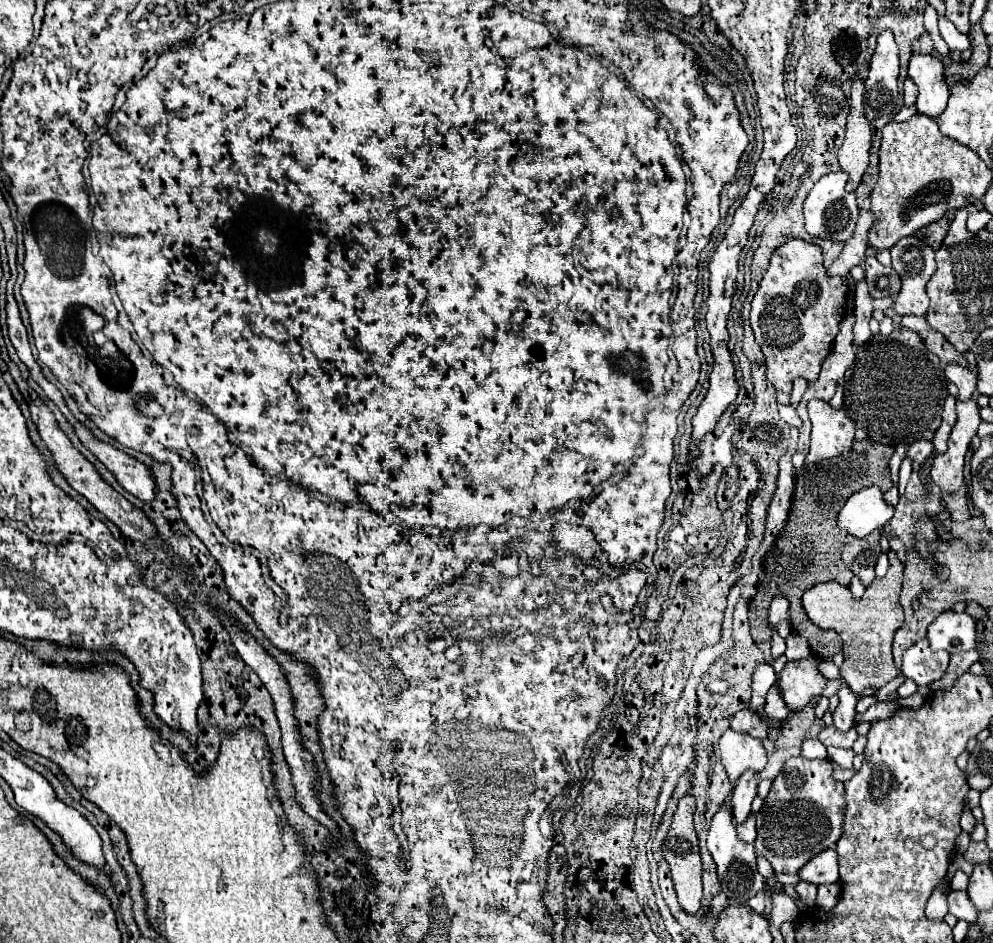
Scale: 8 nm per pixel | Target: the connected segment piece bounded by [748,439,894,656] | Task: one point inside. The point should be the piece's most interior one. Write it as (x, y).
(807, 552)

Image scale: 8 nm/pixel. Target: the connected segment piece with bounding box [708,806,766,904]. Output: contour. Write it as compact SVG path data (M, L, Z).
M722 806L716 812L716 816L712 820L712 826L710 826L710 832L708 832L708 850L710 850L710 854L712 854L712 858L714 858L716 866L718 866L718 878L720 878L722 892L728 896L730 902L746 904L748 898L752 898L756 892L764 890L766 884L764 884L762 874L756 868L754 846L738 840L736 824L732 824L732 822L734 820L732 820L730 806Z

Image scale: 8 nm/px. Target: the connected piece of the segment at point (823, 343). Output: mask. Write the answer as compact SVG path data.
M794 238L784 242L780 248L776 248L770 266L760 282L760 288L752 300L752 310L750 310L750 326L766 358L766 378L776 390L790 394L792 382L796 378L804 378L808 382L814 382L818 378L820 366L828 356L832 342L838 334L838 324L846 314L846 292L848 288L842 284L840 278L826 276L826 268L822 266L820 246Z

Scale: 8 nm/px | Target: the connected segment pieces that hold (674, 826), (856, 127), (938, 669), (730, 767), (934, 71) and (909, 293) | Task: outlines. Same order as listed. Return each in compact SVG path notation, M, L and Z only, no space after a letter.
M686 794L678 800L678 808L674 812L670 830L668 830L666 838L662 840L662 854L670 866L670 874L674 880L674 890L676 890L678 902L688 914L694 914L700 908L700 900L702 900L702 862L700 862L698 838L696 838L696 830L694 830L694 822L692 822L694 806L696 804L690 794Z
M854 80L850 92L850 114L846 120L846 138L838 150L840 168L850 176L846 182L846 190L854 192L868 168L868 150L872 146L872 130L864 116L864 82Z
M928 638L914 642L904 652L904 662L900 672L904 678L912 678L918 686L928 686L934 680L940 680L946 674L950 654L946 650L930 650Z
M726 730L718 742L718 748L730 782L736 782L746 770L758 774L766 766L766 750L762 742L748 734Z
M916 54L910 58L908 76L918 86L916 114L924 114L930 118L940 116L946 110L946 102L950 94L942 74L940 60L930 54Z
M908 236L908 238L902 238L900 242L896 242L890 248L890 254L892 254L892 268L900 274L900 280L902 280L902 288L898 292L898 298L894 300L894 312L898 316L908 316L908 314L926 316L926 310L928 310L926 284L932 278L932 274L936 272L934 250L928 244L924 244L922 240L914 238L914 236Z

